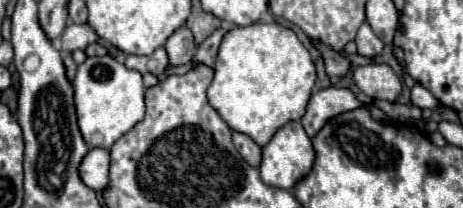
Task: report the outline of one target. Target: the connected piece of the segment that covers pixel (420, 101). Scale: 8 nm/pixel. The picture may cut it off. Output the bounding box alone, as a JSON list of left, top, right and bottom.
[411,83,439,109]

